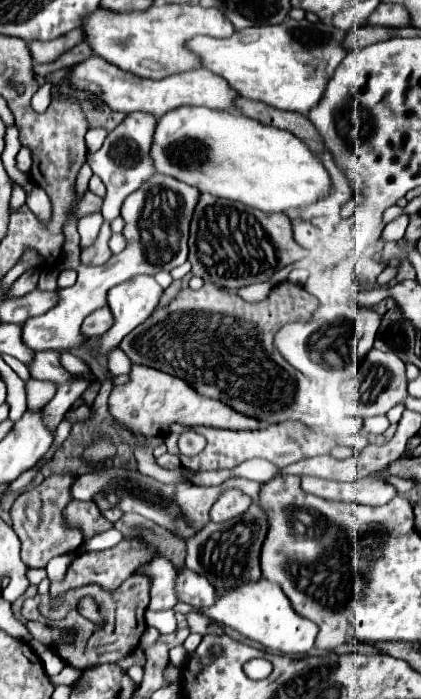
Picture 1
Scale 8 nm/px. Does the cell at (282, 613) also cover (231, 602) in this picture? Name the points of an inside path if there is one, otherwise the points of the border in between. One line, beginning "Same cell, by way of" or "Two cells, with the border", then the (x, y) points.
Same cell, by way of (257, 609)

